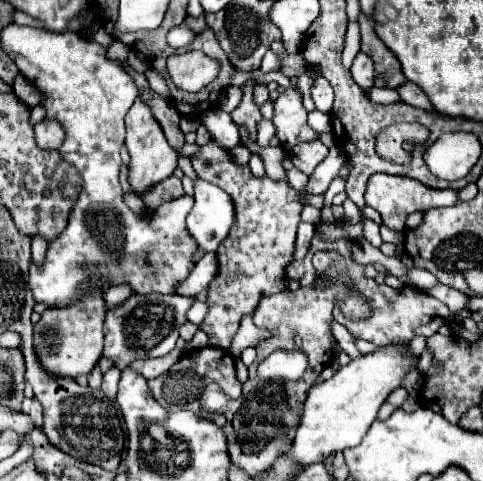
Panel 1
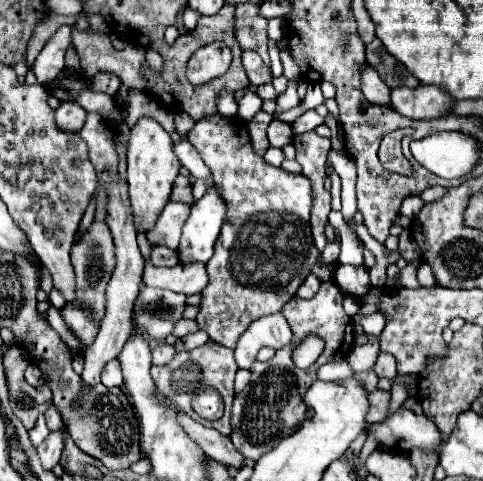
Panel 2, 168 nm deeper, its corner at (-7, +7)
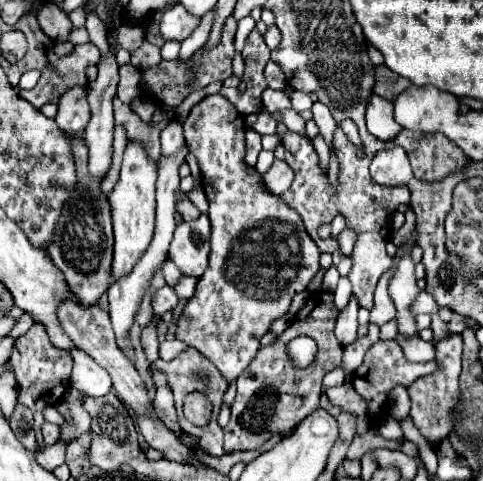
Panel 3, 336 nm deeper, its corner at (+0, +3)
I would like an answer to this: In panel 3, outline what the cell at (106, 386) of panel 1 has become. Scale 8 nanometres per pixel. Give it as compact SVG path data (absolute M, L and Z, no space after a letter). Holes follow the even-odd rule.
M74 350L72 352L74 358L74 370L72 370L72 378L70 378L70 386L88 394L88 396L106 396L112 390L112 382L110 376L104 368L100 368L86 352L82 350Z

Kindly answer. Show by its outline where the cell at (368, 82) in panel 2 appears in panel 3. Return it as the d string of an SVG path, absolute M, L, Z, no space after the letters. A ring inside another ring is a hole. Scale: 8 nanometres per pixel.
M372 94L368 100L368 110L366 110L366 126L372 136L378 140L394 140L400 134L400 124L394 120L394 104Z

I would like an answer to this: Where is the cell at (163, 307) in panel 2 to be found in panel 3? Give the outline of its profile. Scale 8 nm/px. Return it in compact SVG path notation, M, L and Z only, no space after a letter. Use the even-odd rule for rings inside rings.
M164 286L154 294L154 312L156 314L164 314L166 310L172 310L178 304L178 296L174 292L174 288Z

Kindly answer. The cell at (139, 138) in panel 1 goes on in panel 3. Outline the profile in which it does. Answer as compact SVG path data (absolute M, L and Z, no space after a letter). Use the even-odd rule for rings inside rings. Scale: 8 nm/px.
M130 140L124 152L120 178L110 192L108 200L112 206L112 220L114 220L114 260L112 260L112 280L120 280L120 276L128 276L132 272L136 260L148 250L148 244L154 236L154 216L156 216L156 162L148 158L140 142Z

